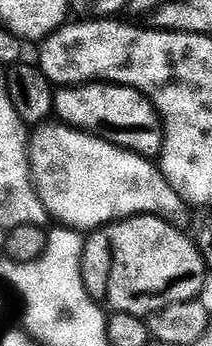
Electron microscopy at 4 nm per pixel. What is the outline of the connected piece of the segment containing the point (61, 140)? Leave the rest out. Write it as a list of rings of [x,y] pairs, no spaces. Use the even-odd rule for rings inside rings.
[[[48,122],[38,125],[29,136],[29,155],[31,157],[31,178],[35,182],[35,191],[39,200],[47,209],[47,215],[52,221],[69,229],[81,228],[102,229],[116,220],[139,218],[142,212],[146,214],[166,213],[167,204],[176,203],[175,191],[169,187],[163,173],[150,159],[138,156],[119,148],[108,140],[102,139],[90,132],[80,132],[62,122]]]

